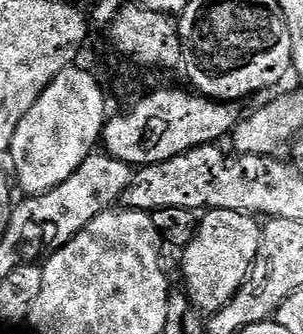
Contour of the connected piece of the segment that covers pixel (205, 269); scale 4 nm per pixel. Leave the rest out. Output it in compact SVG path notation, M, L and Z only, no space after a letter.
M210 208L200 217L193 240L184 245L185 257L181 260L181 272L185 275L183 291L189 296L189 301L197 307L198 312L202 314L219 312L239 294L240 288L249 278L256 255L259 254L261 233L262 225L252 215L244 212Z

